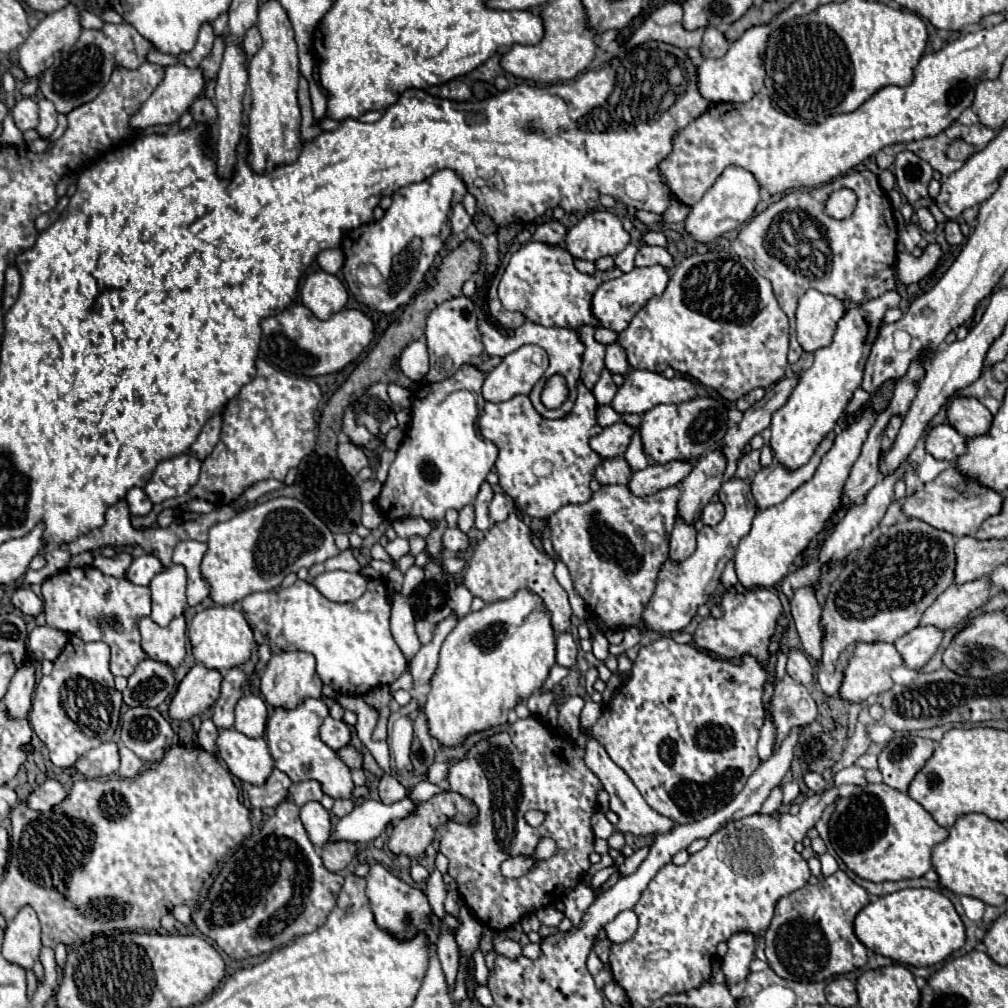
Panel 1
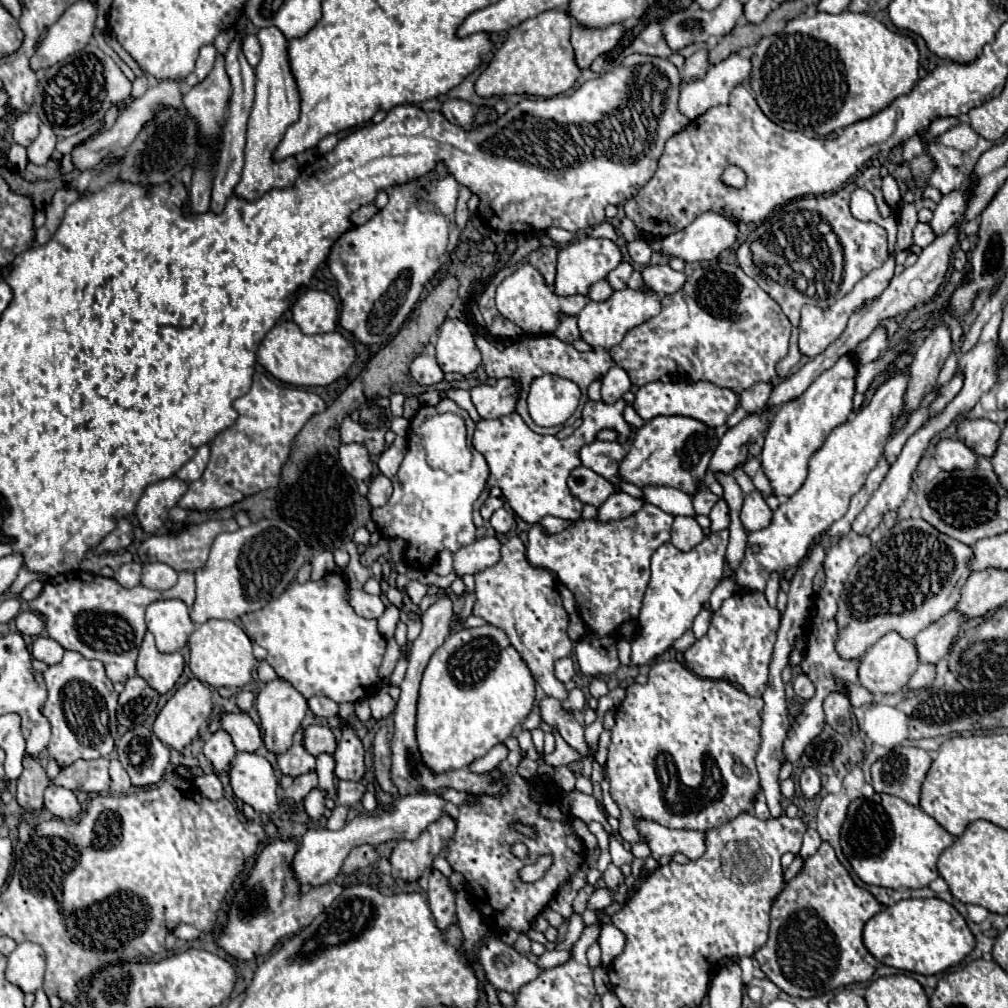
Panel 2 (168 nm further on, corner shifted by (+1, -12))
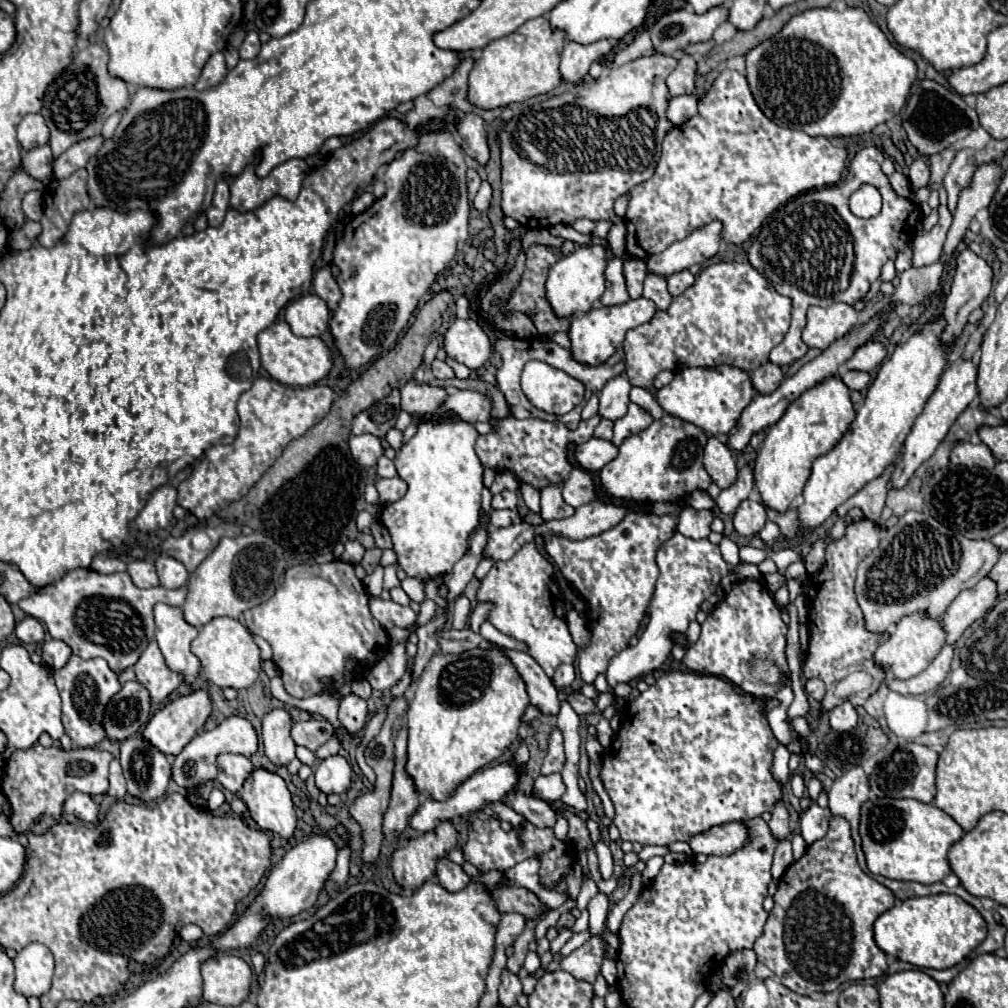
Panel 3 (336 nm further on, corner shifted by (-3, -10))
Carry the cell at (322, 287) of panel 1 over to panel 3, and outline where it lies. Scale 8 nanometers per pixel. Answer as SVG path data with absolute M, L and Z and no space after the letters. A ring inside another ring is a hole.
M303 295L285 309L285 321L299 337L319 337L329 327L329 307L317 295Z

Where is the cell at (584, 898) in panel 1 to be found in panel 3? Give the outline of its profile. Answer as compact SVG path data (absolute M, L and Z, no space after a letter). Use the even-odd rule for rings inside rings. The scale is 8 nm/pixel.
M507 969L501 973L501 985L499 985L499 1003L503 1007L517 1005L517 997L521 995L521 981L517 975L509 973Z

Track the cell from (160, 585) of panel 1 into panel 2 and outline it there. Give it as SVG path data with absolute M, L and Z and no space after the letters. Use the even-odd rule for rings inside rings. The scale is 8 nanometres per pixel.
M161 599L147 607L147 629L155 635L159 651L173 653L187 645L195 623L181 599Z

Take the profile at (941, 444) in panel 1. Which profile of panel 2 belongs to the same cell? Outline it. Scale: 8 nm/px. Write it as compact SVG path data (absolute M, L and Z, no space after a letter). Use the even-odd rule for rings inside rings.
M941 439L935 445L935 463L943 471L971 469L975 461L977 455L959 439Z

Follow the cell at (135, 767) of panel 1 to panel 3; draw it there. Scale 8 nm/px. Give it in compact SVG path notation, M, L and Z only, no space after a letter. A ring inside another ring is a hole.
M111 761L111 769L109 769L109 791L107 795L115 797L115 799L123 799L127 795L127 787L125 787L125 777L121 773L121 765L119 761Z

